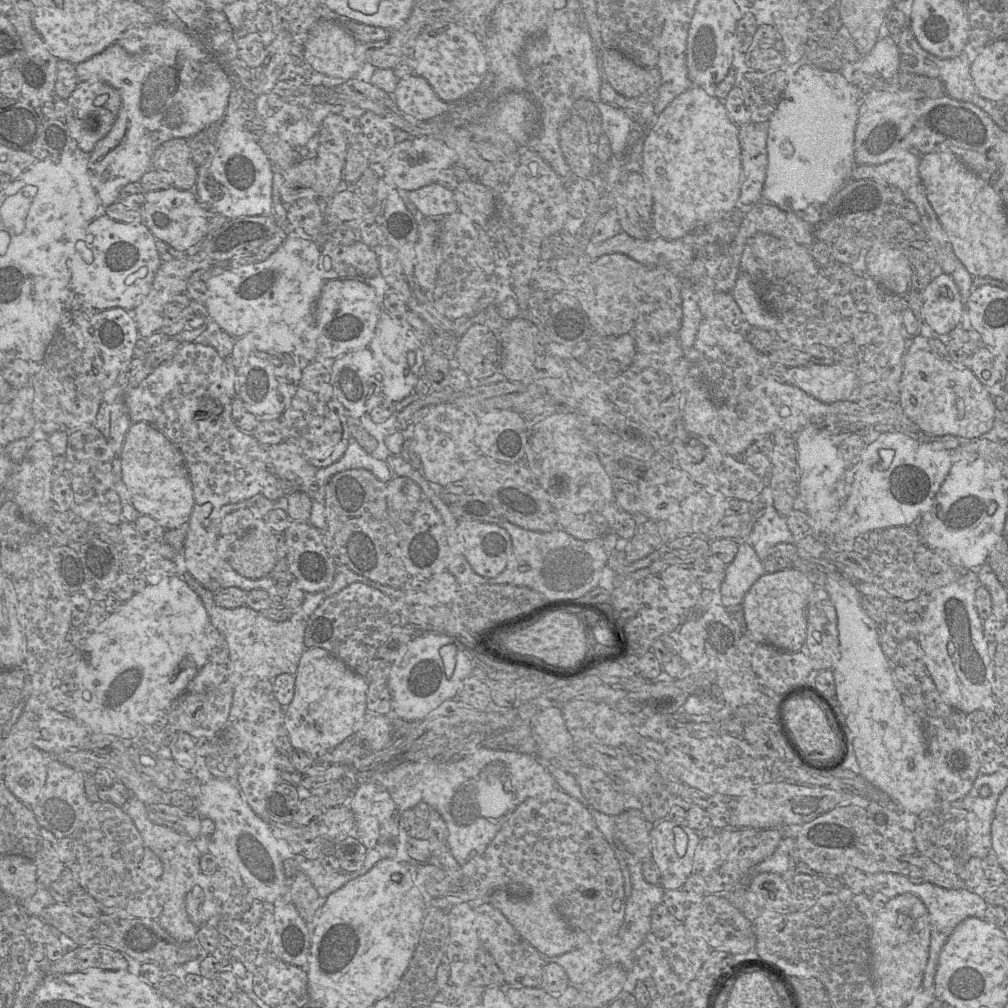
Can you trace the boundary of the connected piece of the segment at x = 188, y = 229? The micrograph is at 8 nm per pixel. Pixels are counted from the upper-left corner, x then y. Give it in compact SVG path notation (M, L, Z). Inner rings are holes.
M170 187L164 190L147 191L139 208L142 223L156 240L161 240L177 251L185 251L200 243L208 234L208 206L199 201L192 190Z

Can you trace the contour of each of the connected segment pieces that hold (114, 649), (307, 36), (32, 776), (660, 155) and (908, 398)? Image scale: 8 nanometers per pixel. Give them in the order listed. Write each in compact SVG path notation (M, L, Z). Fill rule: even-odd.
M171 575L163 578L156 584L147 584L146 587L134 595L121 606L108 615L107 619L100 624L89 636L84 640L83 652L89 658L78 661L74 672L76 681L76 690L71 694L72 704L70 714L78 722L87 727L92 733L110 734L123 739L137 739L148 727L151 727L156 717L161 713L166 713L166 710L187 687L188 683L209 660L207 650L206 627L211 624L208 613L200 600L199 596L185 581L177 576ZM191 657L195 663L195 667L185 667L185 658Z
M320 21L307 33L293 33L296 46L302 47L303 56L317 72L345 80L355 78L361 69L355 57L357 41L344 26L334 21Z
M29 747L14 755L6 765L3 779L10 792L31 807L37 801L47 779L47 754Z
M691 86L655 116L642 151L642 174L653 194L650 230L655 236L680 239L730 214L738 206L742 185L738 127L730 119L723 101L709 96L699 86Z
M923 336L907 344L899 390L898 402L905 415L929 435L975 439L993 428L997 409L988 390L970 368L934 355L929 349L929 339Z

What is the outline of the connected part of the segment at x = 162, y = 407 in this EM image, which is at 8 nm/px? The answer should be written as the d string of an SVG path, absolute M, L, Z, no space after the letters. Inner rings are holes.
M202 343L182 344L176 353L166 362L154 367L151 373L135 388L131 389L125 396L125 406L132 423L146 422L160 430L181 452L189 478L192 484L194 504L210 503L214 509L221 509L223 505L237 503L253 496L262 496L264 483L266 482L266 472L269 471L262 459L259 442L252 434L240 431L233 423L231 411L232 401L224 388L223 358L211 346Z

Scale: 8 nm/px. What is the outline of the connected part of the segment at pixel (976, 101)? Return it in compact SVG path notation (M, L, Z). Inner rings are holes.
M885 21L881 24L878 32L878 39L892 37L899 51L899 71L904 73L917 74L938 78L944 86L945 94L957 101L969 102L983 110L993 121L997 121L998 112L995 109L994 103L982 97L976 90L973 80L970 75L970 65L979 50L972 50L968 43L963 52L951 58L938 58L925 51L915 39L909 27L905 27L898 34L891 34Z

